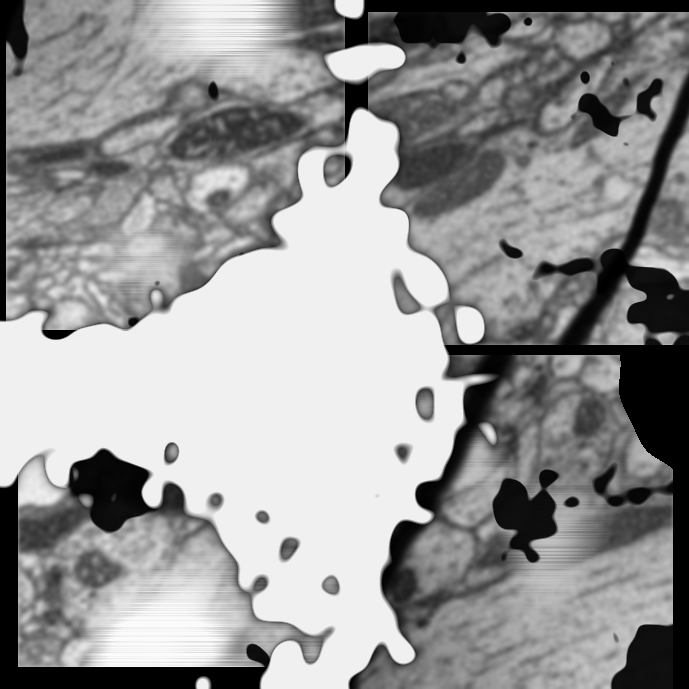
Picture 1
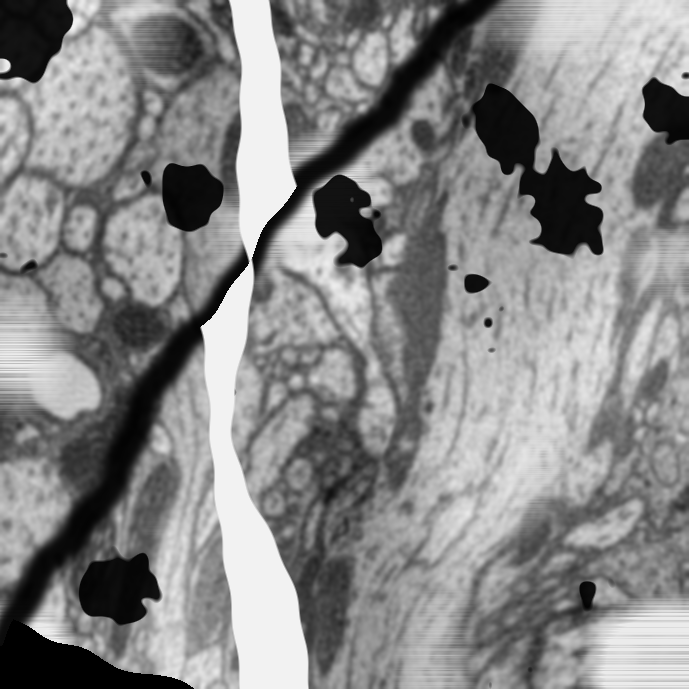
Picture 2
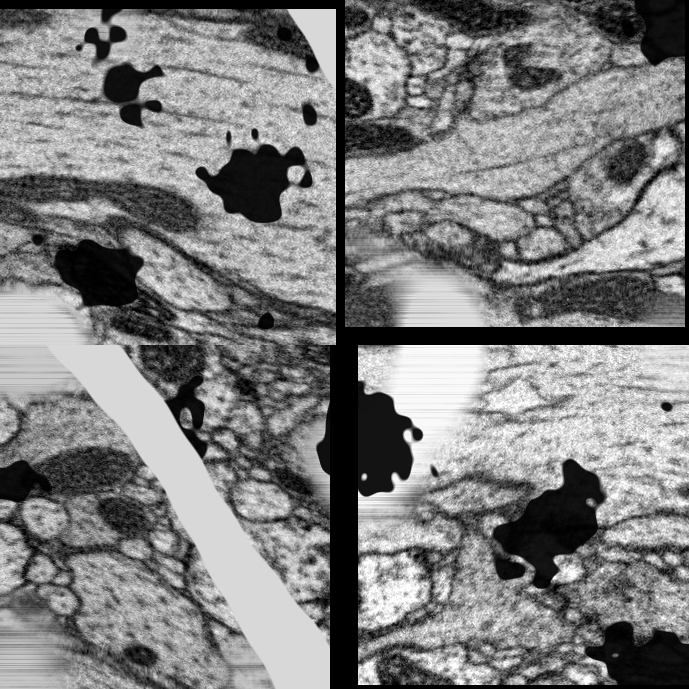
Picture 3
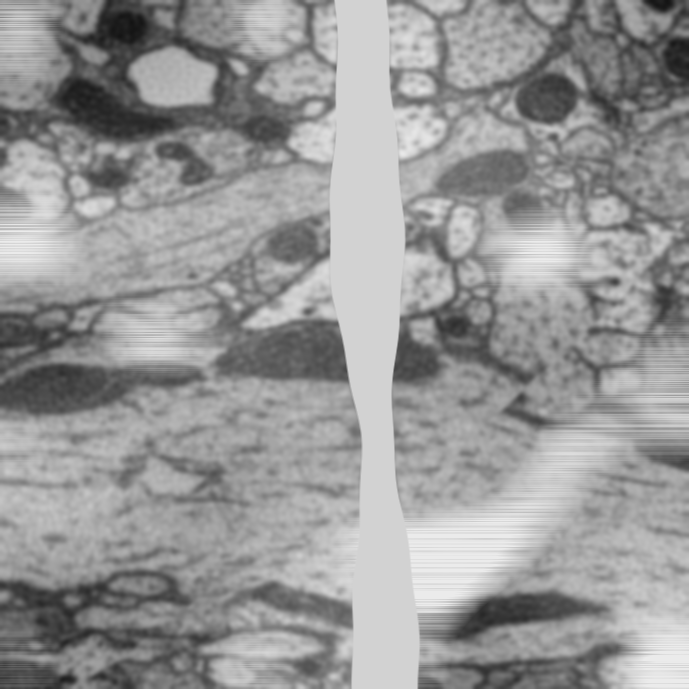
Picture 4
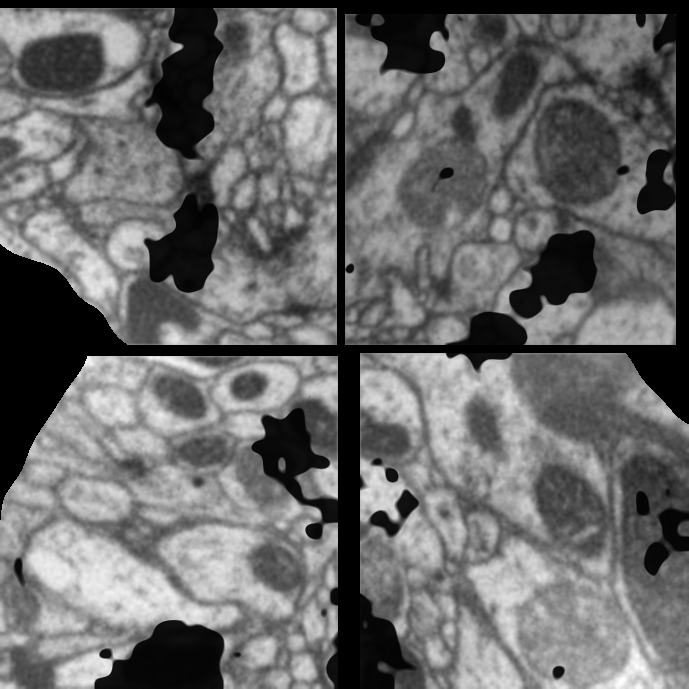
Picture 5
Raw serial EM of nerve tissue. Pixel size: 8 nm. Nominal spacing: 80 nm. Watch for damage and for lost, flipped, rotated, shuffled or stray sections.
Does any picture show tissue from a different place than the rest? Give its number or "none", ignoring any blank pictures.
5

